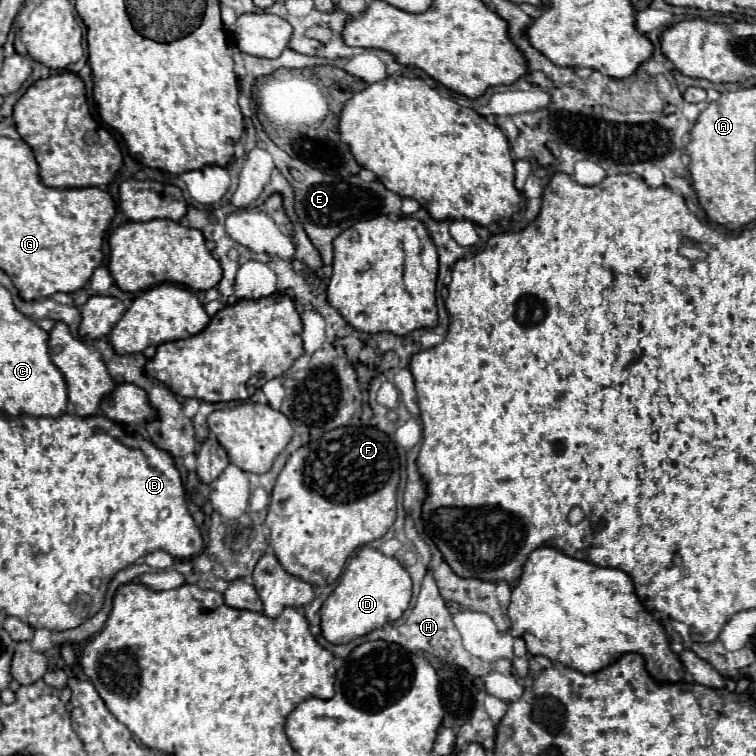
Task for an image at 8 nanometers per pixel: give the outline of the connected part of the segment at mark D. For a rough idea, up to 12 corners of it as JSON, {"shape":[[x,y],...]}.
{"shape":[[373,547],[353,553],[321,607],[329,643],[397,621],[411,577]]}

